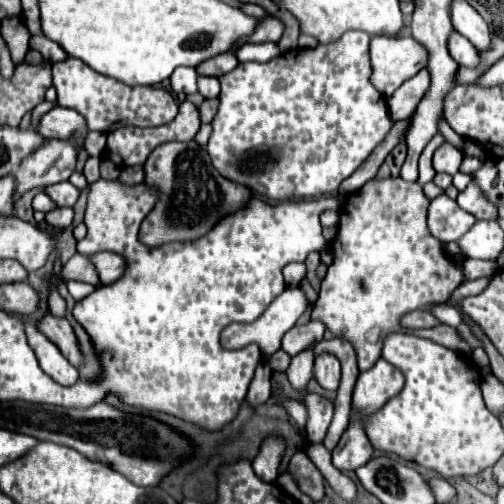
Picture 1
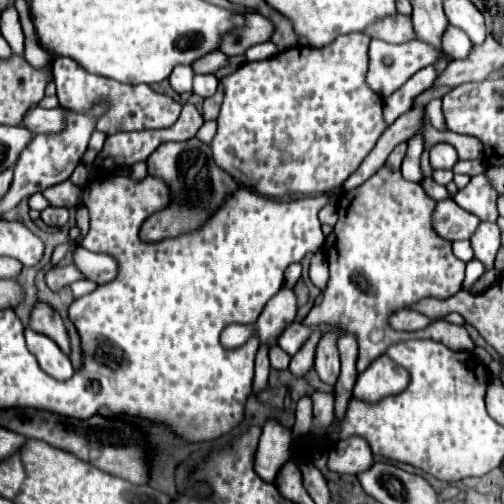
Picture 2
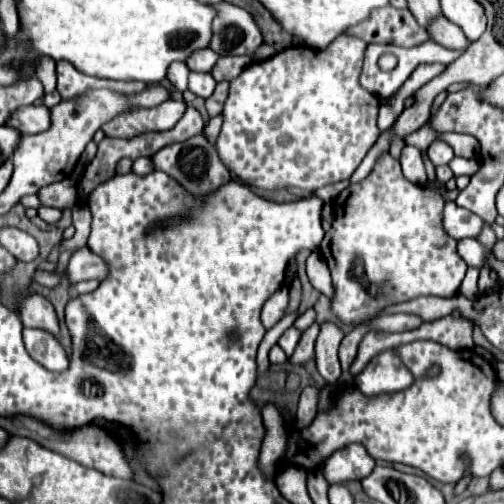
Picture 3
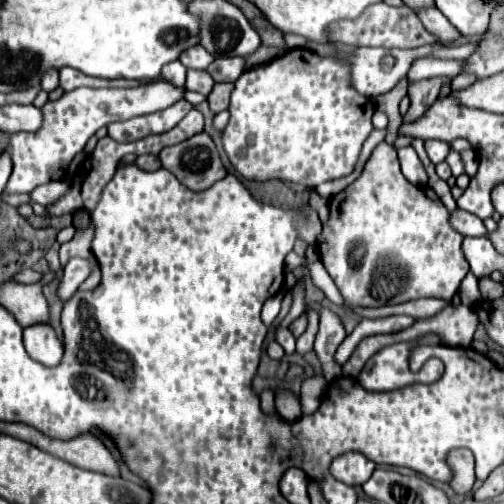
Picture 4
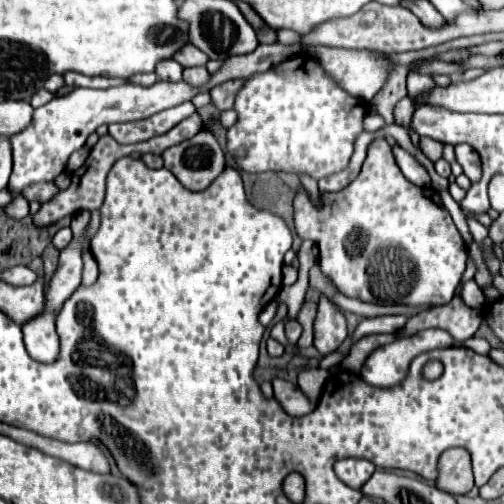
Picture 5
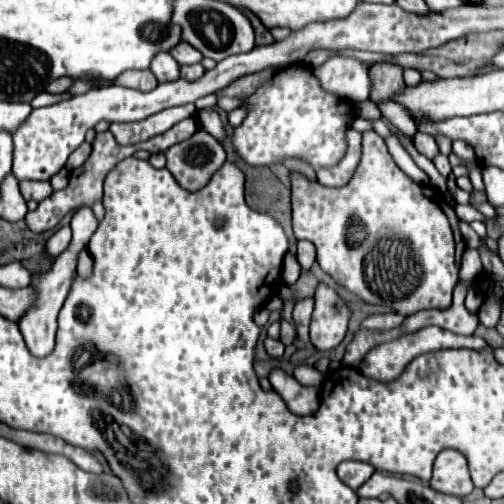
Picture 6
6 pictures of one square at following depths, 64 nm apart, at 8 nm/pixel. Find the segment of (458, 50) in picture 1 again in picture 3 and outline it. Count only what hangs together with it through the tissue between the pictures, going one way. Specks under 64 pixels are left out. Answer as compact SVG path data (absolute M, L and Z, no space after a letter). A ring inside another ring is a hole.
M440 16L440 20L436 20L430 36L432 36L434 42L438 42L446 48L452 48L452 50L464 50L468 46L464 32L456 24L448 22L444 16Z

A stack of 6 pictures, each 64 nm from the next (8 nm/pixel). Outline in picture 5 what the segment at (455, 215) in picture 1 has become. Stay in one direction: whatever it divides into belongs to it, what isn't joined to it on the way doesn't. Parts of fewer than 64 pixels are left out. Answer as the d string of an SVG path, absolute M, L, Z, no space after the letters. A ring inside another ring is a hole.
M468 220L468 226L470 226L470 232L478 244L482 244L488 238L488 228L482 226L478 220Z

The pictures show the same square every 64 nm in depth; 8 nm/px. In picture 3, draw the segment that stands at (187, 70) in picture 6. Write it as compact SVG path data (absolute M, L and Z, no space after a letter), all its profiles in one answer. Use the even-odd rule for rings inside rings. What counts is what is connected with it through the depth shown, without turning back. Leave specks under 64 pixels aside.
M190 72L190 80L188 80L188 90L194 92L200 98L210 98L214 92L216 80L212 78L212 74L200 74L200 72Z

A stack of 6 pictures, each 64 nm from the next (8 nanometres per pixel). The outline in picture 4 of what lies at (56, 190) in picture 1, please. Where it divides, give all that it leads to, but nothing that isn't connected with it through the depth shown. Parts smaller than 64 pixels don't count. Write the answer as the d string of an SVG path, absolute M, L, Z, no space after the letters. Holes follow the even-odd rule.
M52 182L52 184L42 184L40 188L34 188L30 194L32 202L38 202L42 206L48 206L52 202L56 202L60 196L66 194L70 186L66 182Z

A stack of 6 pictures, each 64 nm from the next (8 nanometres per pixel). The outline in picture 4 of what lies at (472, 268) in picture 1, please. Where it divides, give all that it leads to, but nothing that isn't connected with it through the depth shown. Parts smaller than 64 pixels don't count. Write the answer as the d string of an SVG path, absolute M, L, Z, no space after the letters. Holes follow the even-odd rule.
M468 272L468 276L462 280L460 286L460 302L468 304L468 306L476 306L482 302L482 294L478 290L478 280L472 272Z

